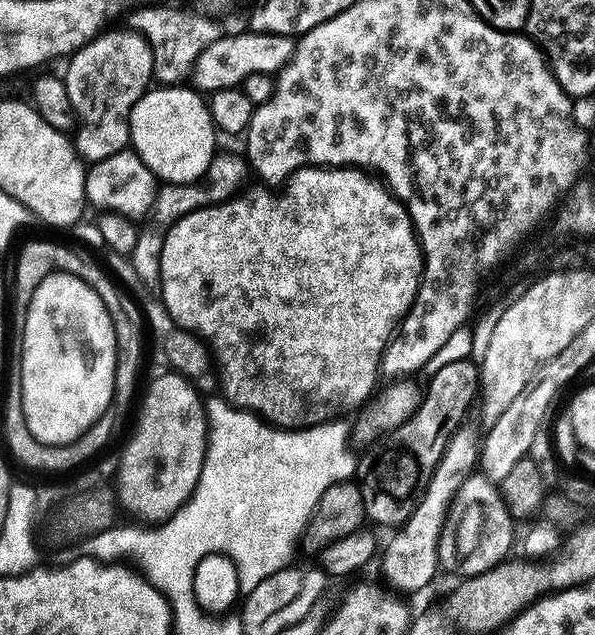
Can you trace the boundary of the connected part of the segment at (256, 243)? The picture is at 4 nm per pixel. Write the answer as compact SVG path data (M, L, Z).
M308 165L294 171L282 184L281 189L272 189L267 185L258 186L248 186L242 193L224 203L197 209L171 226L165 237L165 249L161 249L158 290L169 317L173 317L177 326L192 331L207 344L217 368L217 383L221 388L222 398L227 402L240 407L242 411L252 411L272 427L302 429L318 423L330 423L333 419L346 416L346 411L354 412L362 408L372 398L376 390L375 382L381 379L383 350L391 342L391 336L396 334L407 312L411 310L419 292L419 283L423 279L423 249L419 245L419 236L415 233L415 225L411 222L411 215L406 207L374 174L366 170L350 165Z

